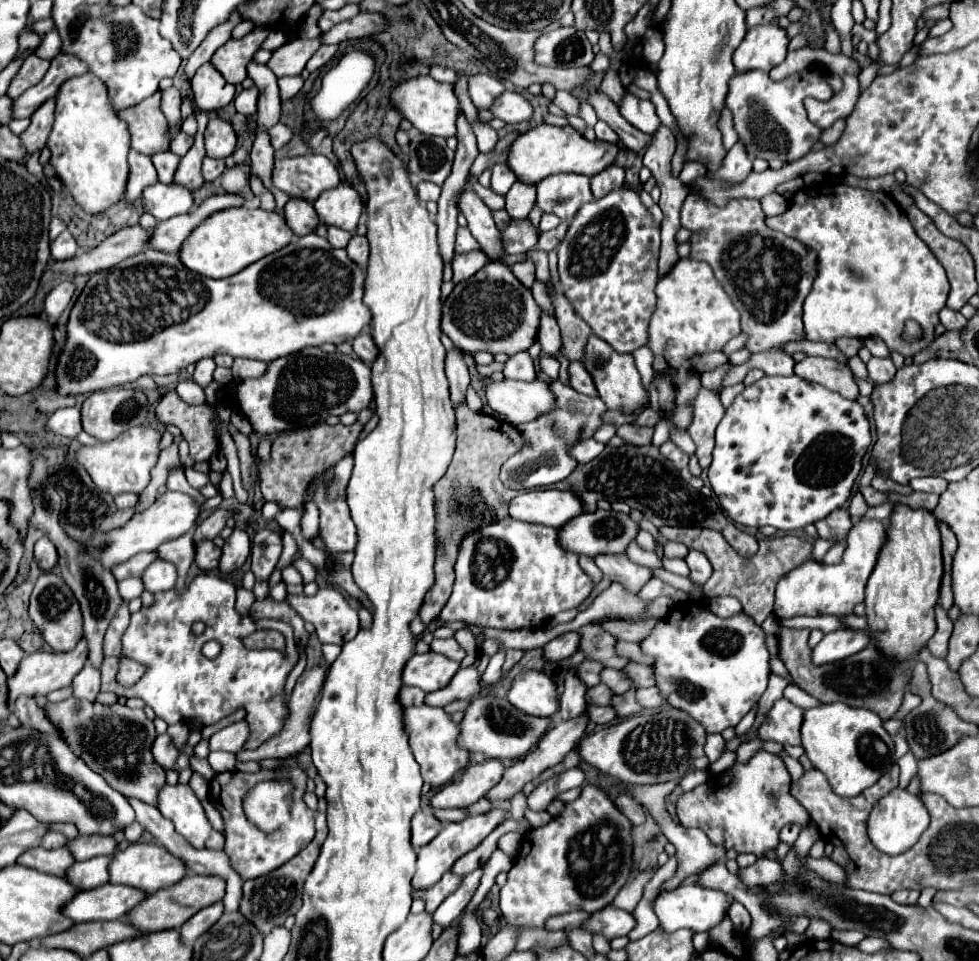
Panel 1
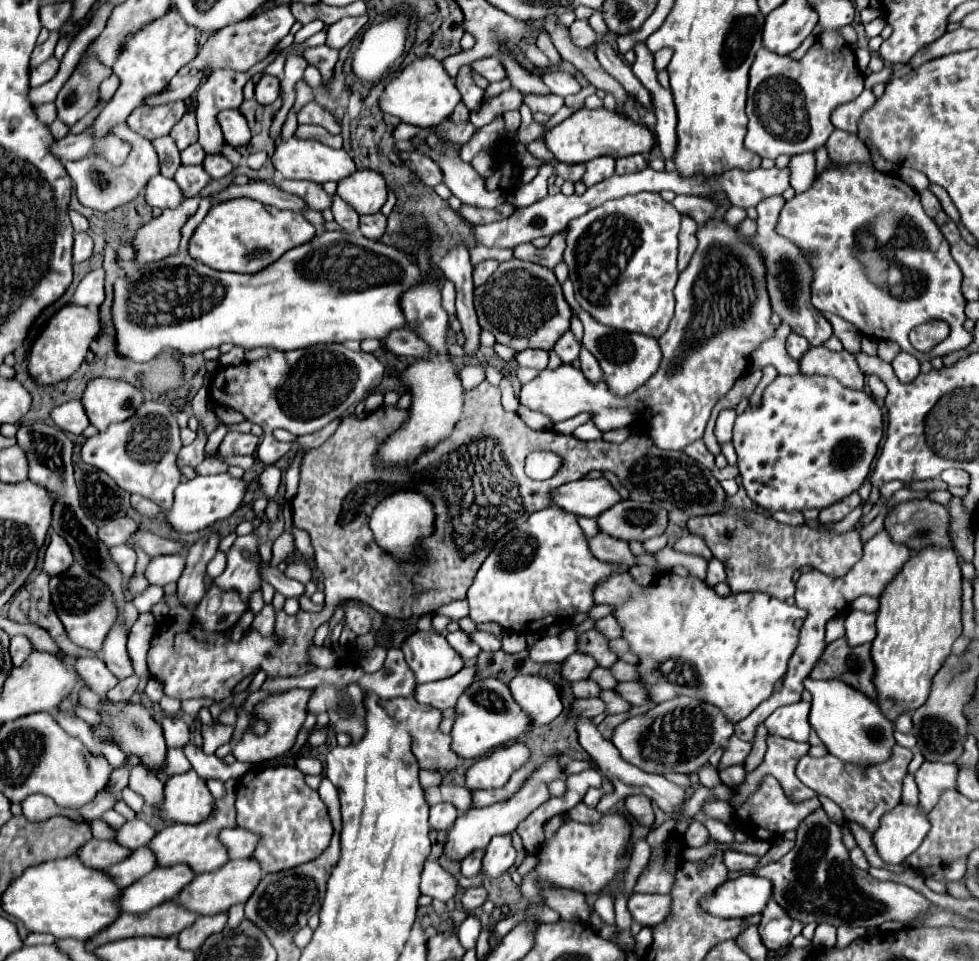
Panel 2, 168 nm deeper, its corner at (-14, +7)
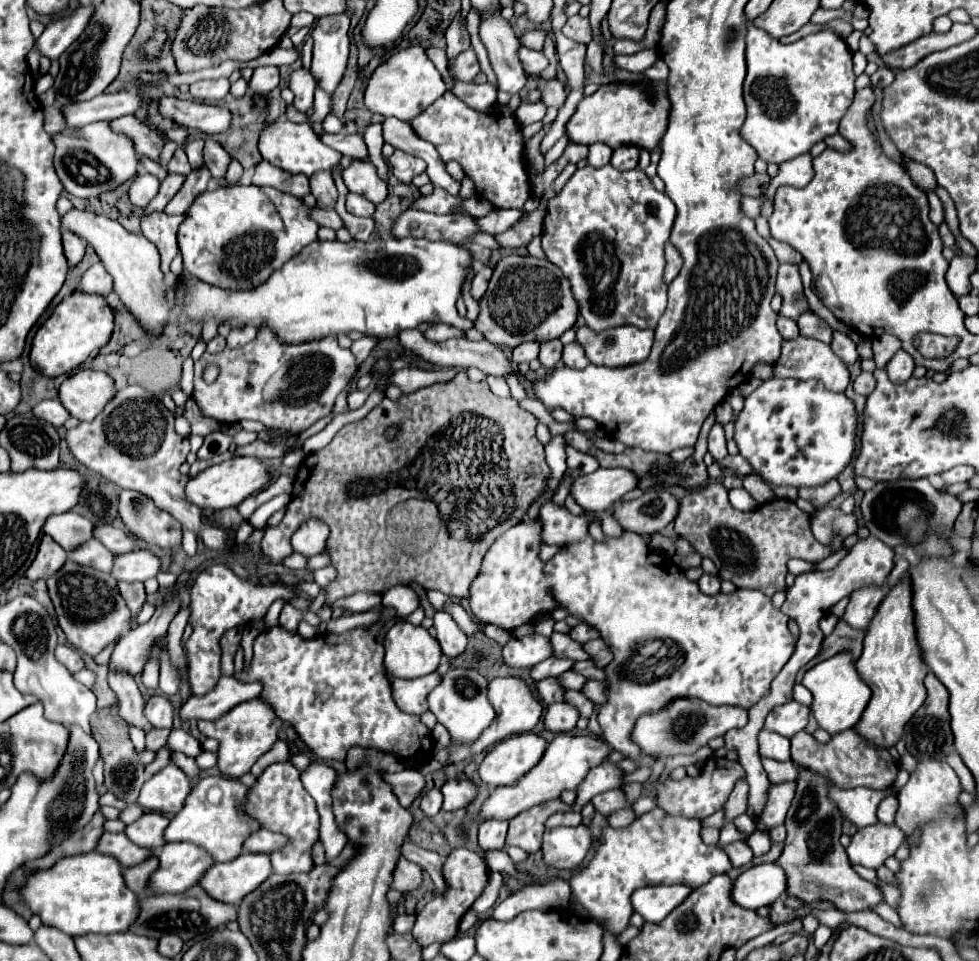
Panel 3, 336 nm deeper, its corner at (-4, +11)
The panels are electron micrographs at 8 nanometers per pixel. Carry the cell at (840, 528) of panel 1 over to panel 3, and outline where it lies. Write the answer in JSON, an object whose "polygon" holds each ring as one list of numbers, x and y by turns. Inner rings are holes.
{"polygon":[[828,480,822,486,812,486,812,488,800,488,798,496,812,502,814,508,822,508,826,502,834,500,840,494,840,484,838,480]]}

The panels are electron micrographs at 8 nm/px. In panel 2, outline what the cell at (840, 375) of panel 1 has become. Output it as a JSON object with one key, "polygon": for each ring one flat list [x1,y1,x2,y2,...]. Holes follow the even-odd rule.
{"polygon":[[810,348,804,358,800,360,800,370,804,374,822,374,822,376,834,376,844,386,852,390,864,388,864,374,856,366,856,360,848,350,832,352,828,348]]}

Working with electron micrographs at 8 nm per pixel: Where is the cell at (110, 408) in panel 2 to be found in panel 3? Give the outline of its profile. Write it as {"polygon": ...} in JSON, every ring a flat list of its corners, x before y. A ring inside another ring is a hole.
{"polygon":[[78,370,60,384,58,398,70,416,88,422,102,412,114,392,114,380,106,372]]}

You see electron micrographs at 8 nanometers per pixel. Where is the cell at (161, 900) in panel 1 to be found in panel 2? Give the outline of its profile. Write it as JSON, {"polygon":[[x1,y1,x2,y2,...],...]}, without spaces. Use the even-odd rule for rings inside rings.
{"polygon":[[254,858,228,860,218,870,196,876,188,886,182,888,182,892,174,898,174,902,186,910,192,910,198,916,216,914,220,910,228,910,236,902,246,902,250,898,252,890,256,890,256,882,260,882,260,878,262,878,262,872]]}

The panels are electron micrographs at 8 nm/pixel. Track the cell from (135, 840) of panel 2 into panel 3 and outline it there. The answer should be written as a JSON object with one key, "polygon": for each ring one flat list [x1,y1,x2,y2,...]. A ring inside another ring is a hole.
{"polygon":[[146,812,142,818,126,826,126,836,138,846,150,846,154,852,160,852,166,844,164,830,170,820,158,812]]}

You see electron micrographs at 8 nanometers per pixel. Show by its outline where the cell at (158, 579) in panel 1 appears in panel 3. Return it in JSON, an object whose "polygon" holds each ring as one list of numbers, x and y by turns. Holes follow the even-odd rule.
{"polygon":[[134,550,114,558,112,576,122,582,146,582,160,572,160,560,150,550]]}

